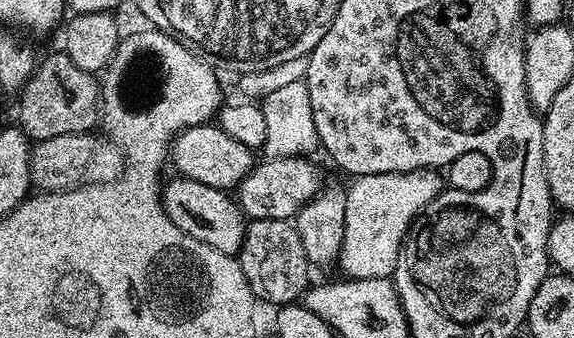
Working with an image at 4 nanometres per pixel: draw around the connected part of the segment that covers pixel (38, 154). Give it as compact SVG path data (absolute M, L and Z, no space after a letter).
M96 132L55 135L55 139L36 142L29 154L30 182L42 193L63 193L67 189L77 189L80 185L112 183L123 172L123 158L120 149L104 136L96 137Z

